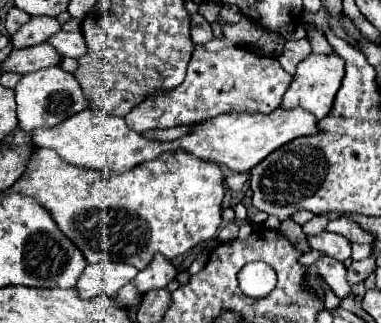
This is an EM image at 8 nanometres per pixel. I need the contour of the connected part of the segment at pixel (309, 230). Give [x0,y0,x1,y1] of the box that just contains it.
[302,215,328,235]

